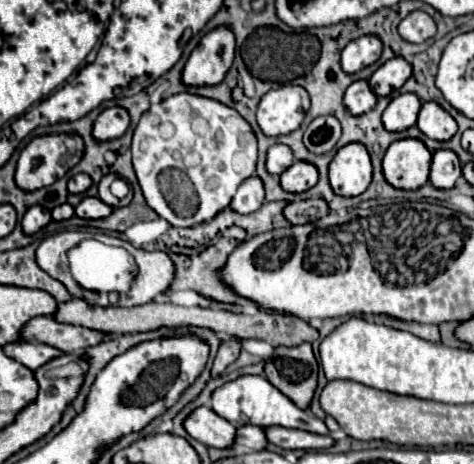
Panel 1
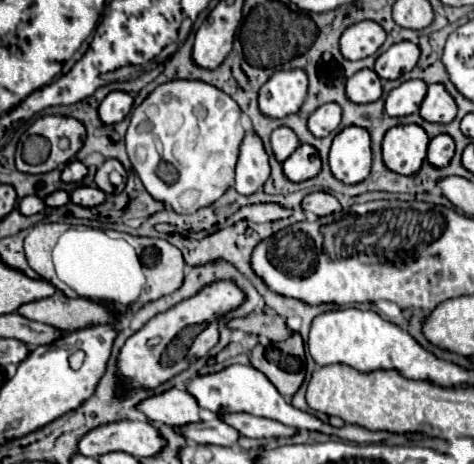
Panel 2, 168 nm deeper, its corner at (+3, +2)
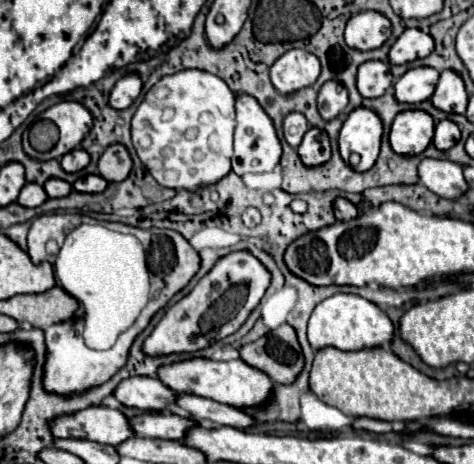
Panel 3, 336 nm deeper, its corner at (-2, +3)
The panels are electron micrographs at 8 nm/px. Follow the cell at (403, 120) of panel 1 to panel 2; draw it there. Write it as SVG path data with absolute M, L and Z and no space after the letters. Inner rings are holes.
M409 79L395 87L385 101L385 109L393 117L403 117L419 111L421 101L425 99L427 93L427 83L421 79Z

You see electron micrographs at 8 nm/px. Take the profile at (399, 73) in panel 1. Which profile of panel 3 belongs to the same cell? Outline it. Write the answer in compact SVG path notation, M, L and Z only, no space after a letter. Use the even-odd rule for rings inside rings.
M410 28L404 30L404 34L394 42L394 46L388 52L388 62L392 66L408 64L414 60L426 58L434 50L434 40L430 34L424 34L422 30Z

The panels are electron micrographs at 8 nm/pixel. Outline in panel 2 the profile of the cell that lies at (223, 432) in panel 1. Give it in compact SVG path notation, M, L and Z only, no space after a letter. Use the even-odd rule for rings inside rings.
M175 387L143 399L135 409L147 415L151 421L165 423L171 427L173 425L181 427L193 421L201 421L197 401L187 391L181 391Z

